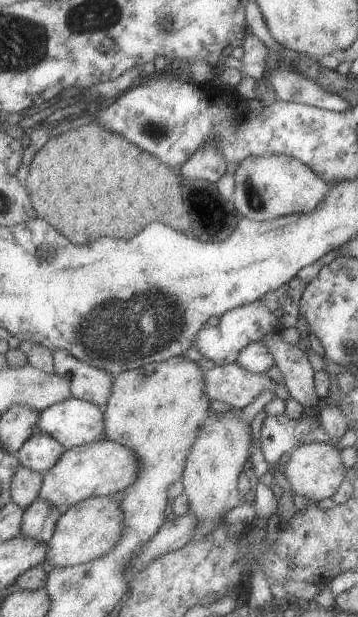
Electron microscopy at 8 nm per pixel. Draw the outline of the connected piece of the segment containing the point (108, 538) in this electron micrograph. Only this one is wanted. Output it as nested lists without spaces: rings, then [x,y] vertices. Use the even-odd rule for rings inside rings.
[[[112,496],[92,497],[72,506],[60,519],[54,537],[50,541],[49,568],[77,566],[110,555],[118,543],[126,537],[126,509]]]

